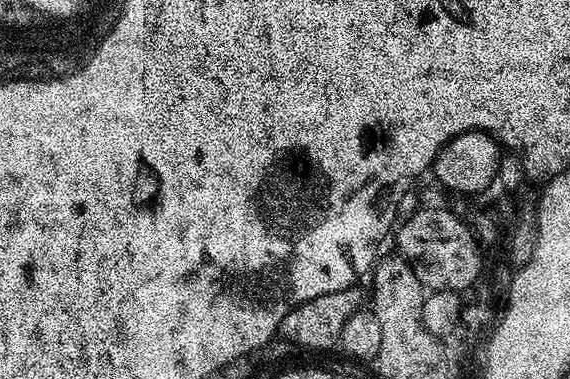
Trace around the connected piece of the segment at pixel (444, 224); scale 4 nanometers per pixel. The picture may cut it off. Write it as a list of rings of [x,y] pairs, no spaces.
[[[433,206],[429,208],[421,208],[418,212],[413,212],[405,221],[400,221],[397,232],[397,248],[399,255],[410,264],[411,270],[415,272],[415,277],[419,278],[419,282],[426,289],[434,292],[453,291],[464,293],[464,288],[469,288],[476,282],[481,274],[481,248],[478,237],[475,235],[474,229],[469,228],[456,216],[453,212],[448,212],[445,208],[437,208],[441,206]]]

